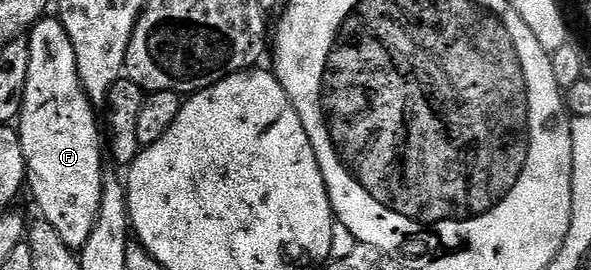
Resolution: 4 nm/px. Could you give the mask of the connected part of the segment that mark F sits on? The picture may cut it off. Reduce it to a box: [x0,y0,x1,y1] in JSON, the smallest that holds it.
[16,16,104,251]

